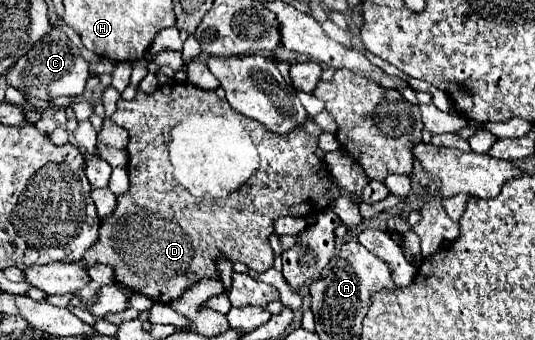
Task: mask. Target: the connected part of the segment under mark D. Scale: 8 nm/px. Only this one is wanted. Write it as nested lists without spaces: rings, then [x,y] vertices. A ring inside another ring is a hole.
[[[175,82],[157,88],[151,94],[139,92],[135,100],[119,100],[117,112],[111,116],[111,120],[125,128],[129,132],[129,178],[131,188],[117,196],[117,208],[115,214],[109,216],[109,220],[101,222],[99,240],[85,252],[85,264],[87,268],[95,262],[109,264],[115,270],[115,280],[123,286],[145,294],[147,298],[155,302],[169,304],[171,300],[179,298],[181,292],[187,288],[187,284],[193,284],[201,278],[215,278],[215,258],[217,254],[225,254],[231,262],[243,262],[255,272],[265,272],[273,266],[275,254],[271,254],[271,246],[267,242],[269,234],[273,232],[273,220],[289,214],[289,216],[305,216],[319,212],[327,208],[337,196],[343,196],[343,192],[337,188],[337,184],[331,180],[329,172],[325,170],[323,158],[319,158],[317,152],[317,138],[309,136],[303,128],[297,128],[297,132],[289,132],[285,136],[273,134],[273,132],[259,132],[259,148],[265,152],[259,170],[235,192],[231,192],[227,198],[221,200],[197,200],[191,196],[179,182],[173,180],[173,164],[169,160],[169,144],[171,144],[171,130],[175,124],[185,120],[191,114],[233,114],[235,110],[229,106],[227,100],[217,98],[215,92],[201,90],[189,82]]]

